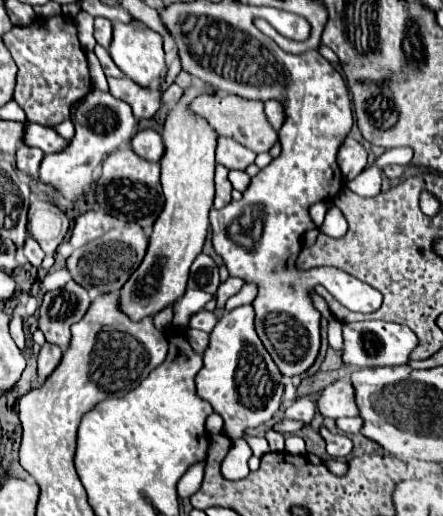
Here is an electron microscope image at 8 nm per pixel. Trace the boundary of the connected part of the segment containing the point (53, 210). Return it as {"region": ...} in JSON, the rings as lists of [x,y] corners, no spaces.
{"region":[[[34,201],[28,211],[30,235],[46,255],[52,255],[68,231],[68,217],[52,201]]]}

